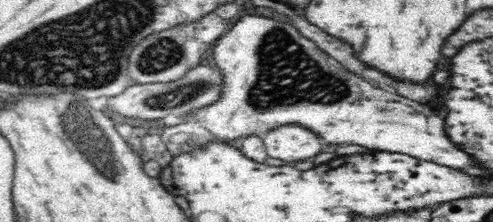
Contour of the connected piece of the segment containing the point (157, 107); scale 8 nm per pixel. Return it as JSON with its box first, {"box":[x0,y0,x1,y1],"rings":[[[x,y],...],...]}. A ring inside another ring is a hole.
{"box":[103,67,222,123],"rings":[[[194,67],[185,77],[168,83],[147,83],[134,84],[114,97],[108,97],[103,102],[105,110],[109,113],[118,113],[122,117],[130,117],[151,120],[161,123],[166,115],[176,115],[176,117],[186,116],[192,109],[202,109],[212,103],[216,103],[222,97],[222,72],[218,68]]]}

